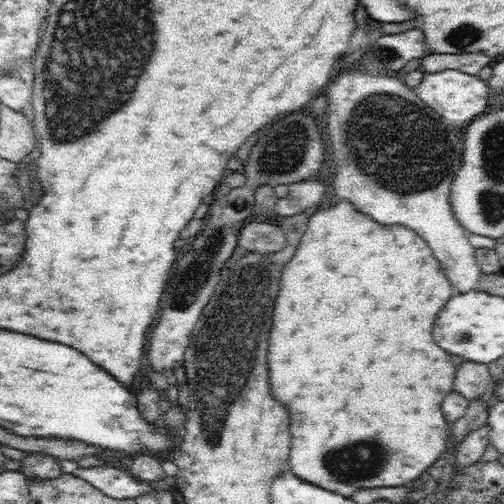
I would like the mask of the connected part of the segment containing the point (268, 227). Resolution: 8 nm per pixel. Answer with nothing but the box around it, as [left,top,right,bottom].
[237,220,287,255]

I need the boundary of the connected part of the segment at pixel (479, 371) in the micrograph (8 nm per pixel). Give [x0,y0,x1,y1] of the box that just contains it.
[453,360,492,402]

